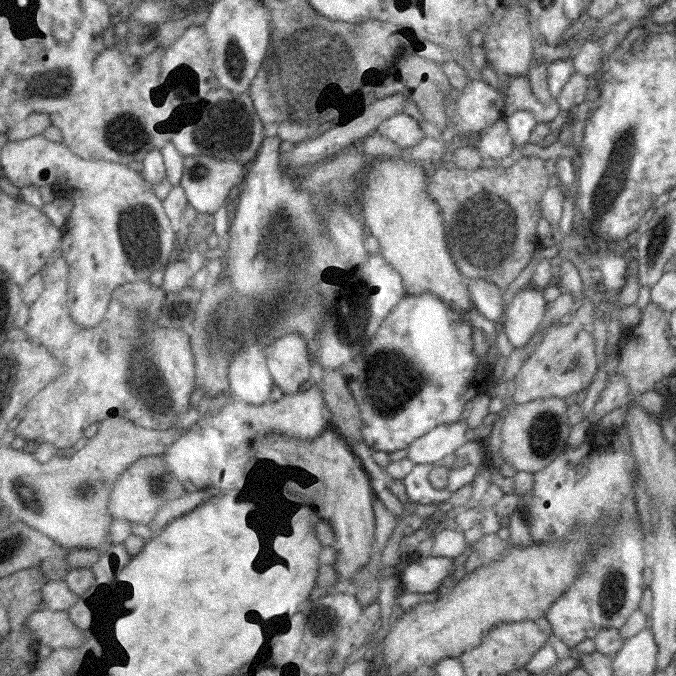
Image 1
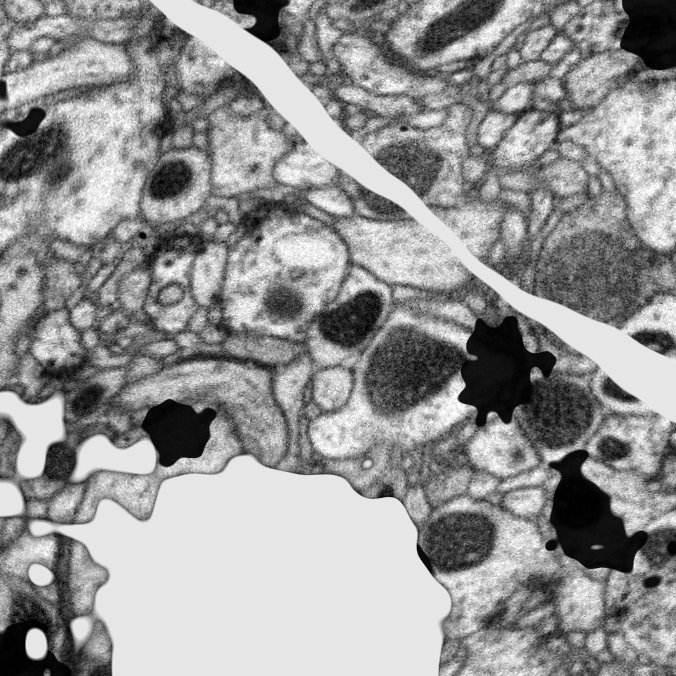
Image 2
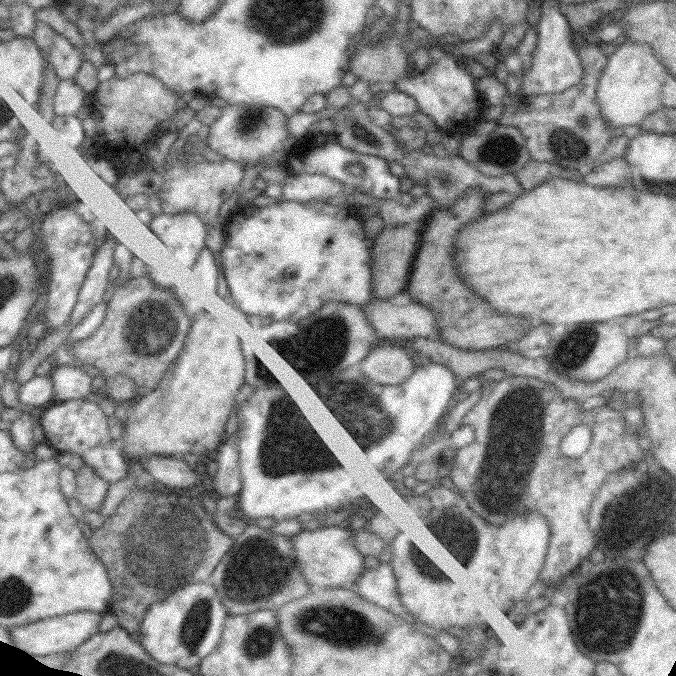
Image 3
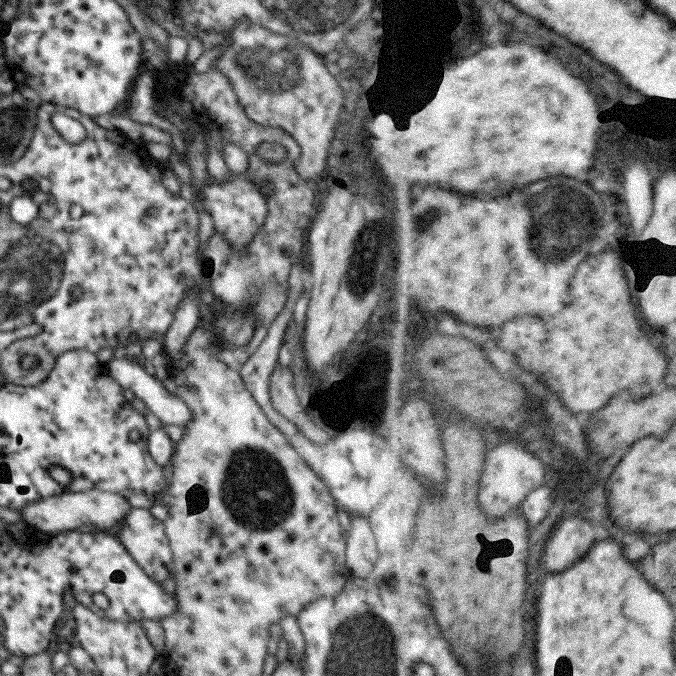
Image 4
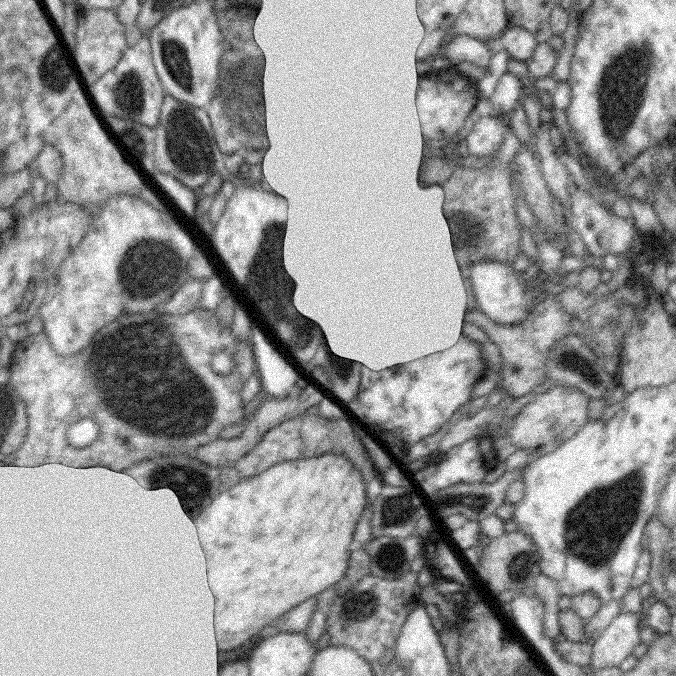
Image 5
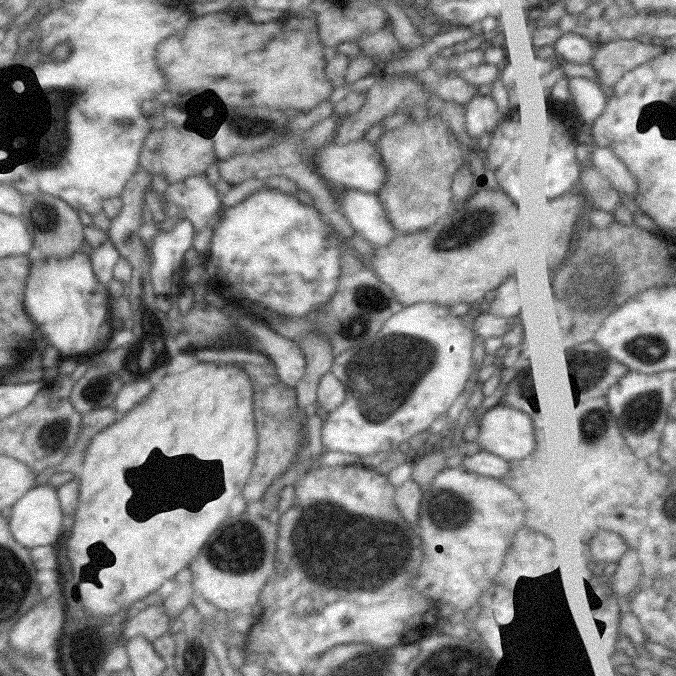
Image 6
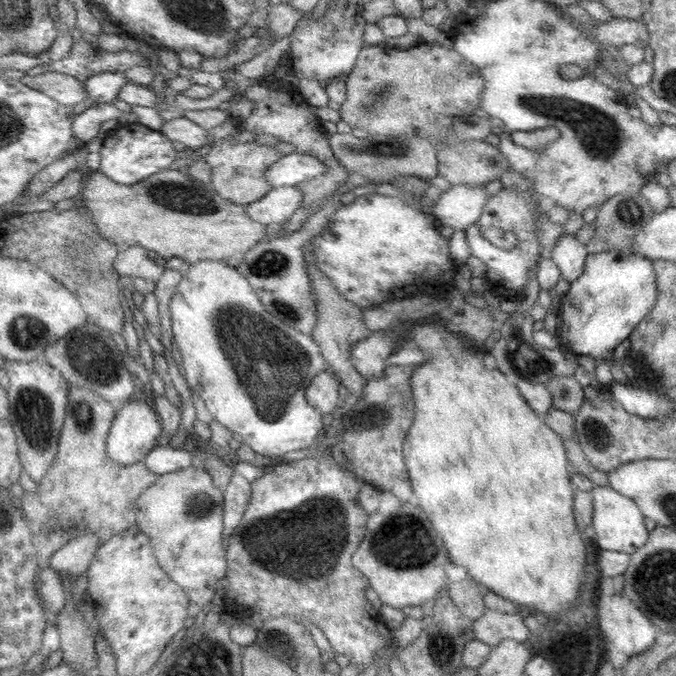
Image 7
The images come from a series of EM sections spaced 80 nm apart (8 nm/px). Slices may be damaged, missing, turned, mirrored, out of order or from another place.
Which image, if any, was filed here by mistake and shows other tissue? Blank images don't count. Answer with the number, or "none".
4

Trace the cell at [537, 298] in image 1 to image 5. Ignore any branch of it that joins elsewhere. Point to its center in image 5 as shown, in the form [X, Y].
[500, 297]

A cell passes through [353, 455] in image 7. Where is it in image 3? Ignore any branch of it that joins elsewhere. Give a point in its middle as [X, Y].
[467, 321]

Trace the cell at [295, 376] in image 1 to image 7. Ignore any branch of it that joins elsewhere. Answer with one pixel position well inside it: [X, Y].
[324, 394]

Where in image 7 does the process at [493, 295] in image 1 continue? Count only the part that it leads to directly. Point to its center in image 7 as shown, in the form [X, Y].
[276, 209]

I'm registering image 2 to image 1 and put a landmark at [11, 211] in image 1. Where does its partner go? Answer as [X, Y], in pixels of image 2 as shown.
[529, 655]

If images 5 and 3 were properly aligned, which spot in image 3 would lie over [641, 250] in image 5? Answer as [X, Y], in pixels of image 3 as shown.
[55, 207]

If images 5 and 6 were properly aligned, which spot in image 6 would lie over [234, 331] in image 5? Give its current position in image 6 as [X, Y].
[367, 468]

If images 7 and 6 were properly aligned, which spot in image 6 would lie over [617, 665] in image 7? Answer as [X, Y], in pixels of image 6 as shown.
[51, 657]

